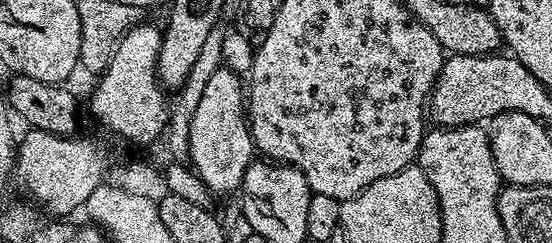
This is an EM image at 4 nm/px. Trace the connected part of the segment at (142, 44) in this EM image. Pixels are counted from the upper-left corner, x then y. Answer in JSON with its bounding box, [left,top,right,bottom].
[91,25,169,142]

